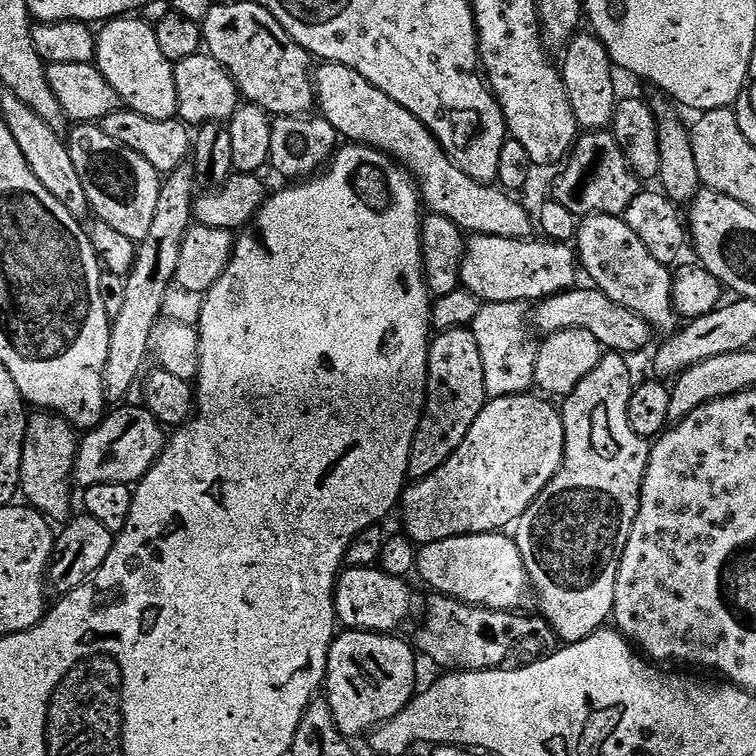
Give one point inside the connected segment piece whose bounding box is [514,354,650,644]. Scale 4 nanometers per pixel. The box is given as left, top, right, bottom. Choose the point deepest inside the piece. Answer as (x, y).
(572, 537)

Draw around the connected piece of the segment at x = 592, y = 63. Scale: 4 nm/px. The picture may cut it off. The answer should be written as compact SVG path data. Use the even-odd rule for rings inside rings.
M594 34L573 36L562 59L564 89L570 98L570 106L576 115L576 123L584 130L604 130L611 125L612 115L616 113L618 95L616 80L612 77L614 65L608 57L606 46Z

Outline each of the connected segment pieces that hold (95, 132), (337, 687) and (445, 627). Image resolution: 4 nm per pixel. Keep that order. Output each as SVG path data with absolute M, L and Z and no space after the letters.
M80 122L73 128L76 129L72 133L69 131L66 136L70 162L74 162L74 170L78 170L78 178L82 178L88 207L94 213L95 219L106 222L106 226L114 226L114 230L126 234L126 238L137 242L144 240L146 234L150 234L150 225L154 223L154 210L158 207L158 194L162 183L161 173L156 172L154 166L150 166L150 162L142 158L142 154L110 138L110 134L106 134L106 130L99 123Z
M344 630L332 641L328 655L326 699L336 725L345 736L355 738L363 732L371 733L387 720L393 720L412 701L417 691L417 653L409 641L408 645L398 637L382 632Z
M439 594L431 597L428 613L424 616L424 625L416 632L414 644L421 653L425 652L444 670L461 672L487 672L490 668L507 665L519 640L532 640L536 628L532 624L523 624L519 615L511 611L498 612L494 608L478 608L475 604L463 604L453 596Z

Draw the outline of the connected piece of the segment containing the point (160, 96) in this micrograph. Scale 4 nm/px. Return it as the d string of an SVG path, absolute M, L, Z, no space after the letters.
M117 18L107 21L101 28L104 29L99 29L96 37L94 63L106 78L106 82L110 82L110 86L114 86L114 90L120 95L121 105L146 118L173 119L178 113L178 90L174 82L176 69L173 61L168 60L166 54L162 54L162 46L158 46L155 27L143 18Z

